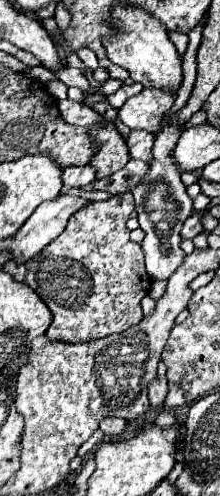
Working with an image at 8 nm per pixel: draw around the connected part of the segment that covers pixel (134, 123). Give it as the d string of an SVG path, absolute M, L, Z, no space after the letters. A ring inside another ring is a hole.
M144 88L140 94L132 96L124 108L120 108L118 118L132 130L156 134L162 128L162 118L174 106L174 100L174 92L164 92L162 88Z

